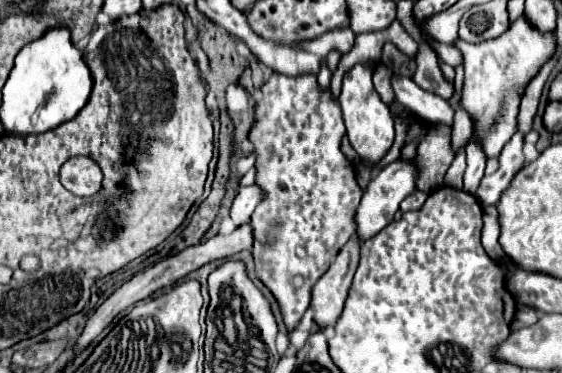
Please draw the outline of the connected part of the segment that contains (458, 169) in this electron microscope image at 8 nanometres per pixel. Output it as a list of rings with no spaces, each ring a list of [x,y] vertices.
[[[462,147],[457,152],[455,159],[447,170],[444,178],[446,186],[463,189],[463,176],[466,169],[466,152],[465,147]]]

